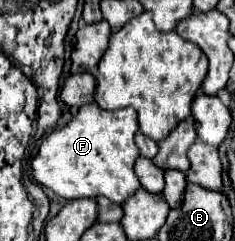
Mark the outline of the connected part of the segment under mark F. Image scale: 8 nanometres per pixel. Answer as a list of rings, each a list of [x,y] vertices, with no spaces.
[[[87,103],[77,109],[77,115],[65,127],[51,131],[43,139],[37,157],[31,161],[33,177],[41,187],[55,191],[63,199],[95,199],[103,195],[113,203],[121,203],[141,187],[133,171],[133,161],[139,155],[133,141],[137,131],[137,111],[133,107],[105,111],[97,103]]]

